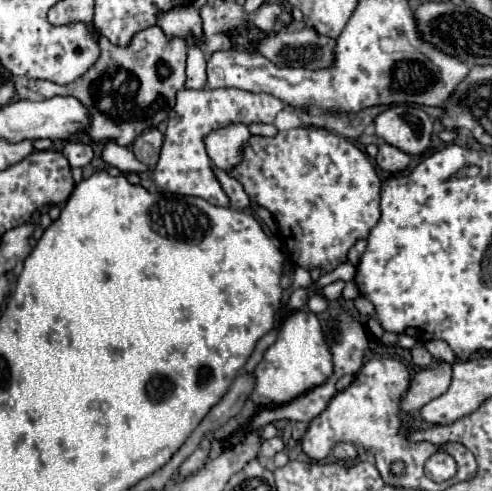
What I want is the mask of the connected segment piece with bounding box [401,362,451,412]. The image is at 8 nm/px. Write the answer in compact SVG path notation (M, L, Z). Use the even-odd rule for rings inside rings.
M443 362L437 368L425 368L417 372L409 384L407 394L401 400L401 412L413 412L441 396L451 384L451 364Z

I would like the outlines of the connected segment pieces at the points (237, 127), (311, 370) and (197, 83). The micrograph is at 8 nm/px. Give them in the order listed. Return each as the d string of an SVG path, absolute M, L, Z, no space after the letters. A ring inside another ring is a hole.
M227 124L205 136L207 154L221 170L231 170L241 160L243 142L251 136L245 124Z
M301 310L289 312L279 328L275 344L265 350L263 360L257 364L253 372L255 388L249 398L257 406L265 408L281 406L305 394L307 390L323 386L331 374L333 374L333 362L329 356L329 346L325 344L325 338L321 334L317 316L313 312L301 312Z
M189 44L189 56L187 56L187 88L203 88L205 86L205 54L199 46Z

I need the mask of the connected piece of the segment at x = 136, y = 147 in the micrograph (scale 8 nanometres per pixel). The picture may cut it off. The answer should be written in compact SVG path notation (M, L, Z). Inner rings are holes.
M151 128L147 132L143 132L135 142L133 142L133 154L139 162L143 162L149 168L155 168L157 160L159 160L159 152L161 152L161 144L163 144L163 134L157 128Z

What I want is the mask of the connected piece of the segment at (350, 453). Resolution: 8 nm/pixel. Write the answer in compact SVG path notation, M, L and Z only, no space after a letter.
M339 442L333 446L333 456L337 460L343 460L343 458L357 458L357 450L353 444L347 444L347 442Z

